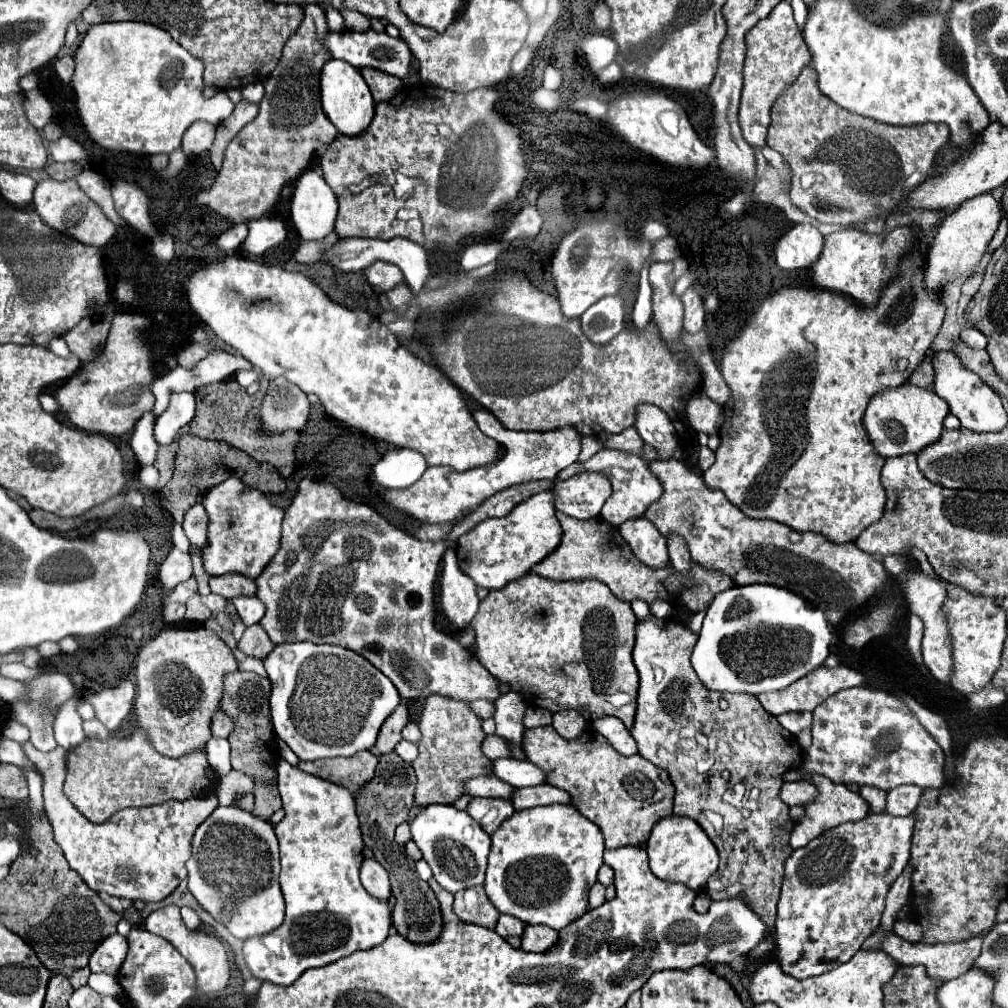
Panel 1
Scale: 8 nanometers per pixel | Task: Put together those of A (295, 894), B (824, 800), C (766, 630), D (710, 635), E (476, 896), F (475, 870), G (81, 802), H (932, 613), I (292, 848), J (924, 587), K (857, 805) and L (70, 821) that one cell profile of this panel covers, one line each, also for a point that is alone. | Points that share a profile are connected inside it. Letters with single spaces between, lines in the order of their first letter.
A I
B K
C D
E
F
G
H J
L

